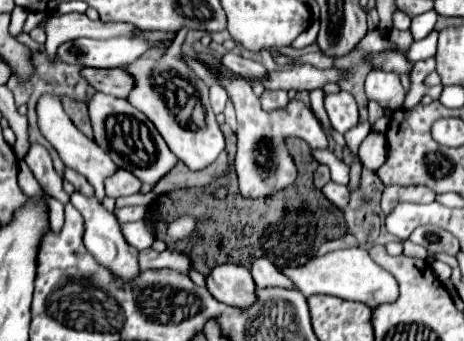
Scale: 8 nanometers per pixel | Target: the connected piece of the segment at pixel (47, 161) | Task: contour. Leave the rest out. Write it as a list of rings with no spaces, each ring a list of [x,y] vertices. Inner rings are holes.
[[[30,143],[24,161],[34,173],[34,177],[40,181],[40,185],[48,187],[48,193],[52,193],[52,197],[56,197],[62,203],[68,203],[68,195],[62,189],[62,177],[54,171],[50,153],[40,143]]]

